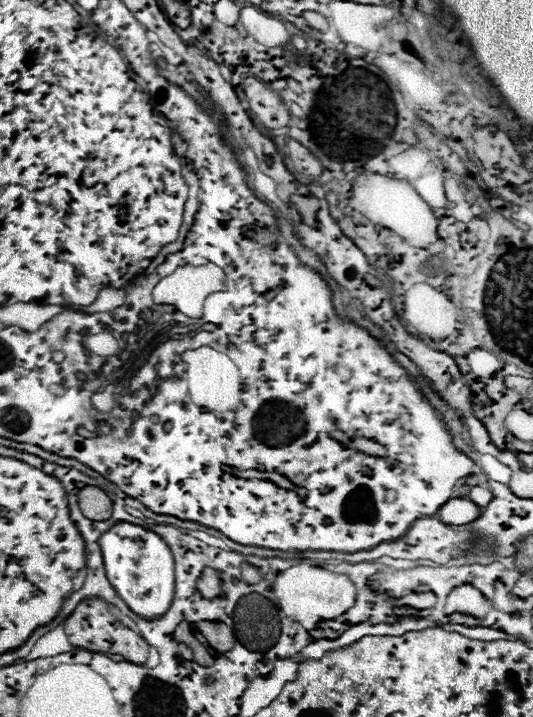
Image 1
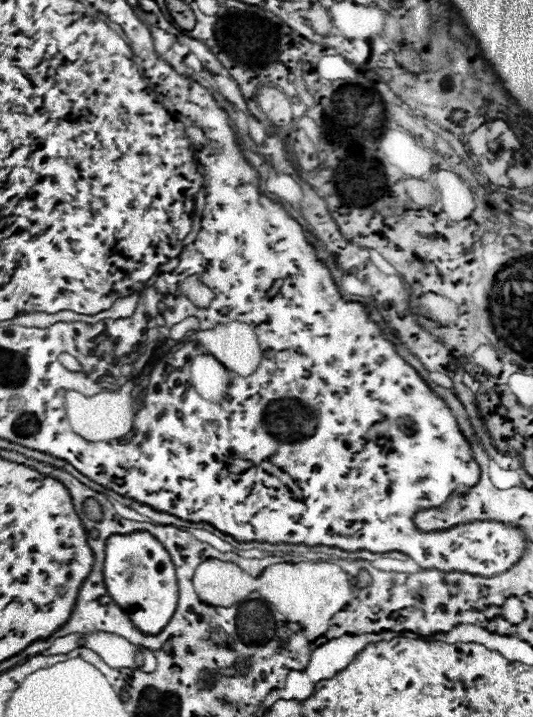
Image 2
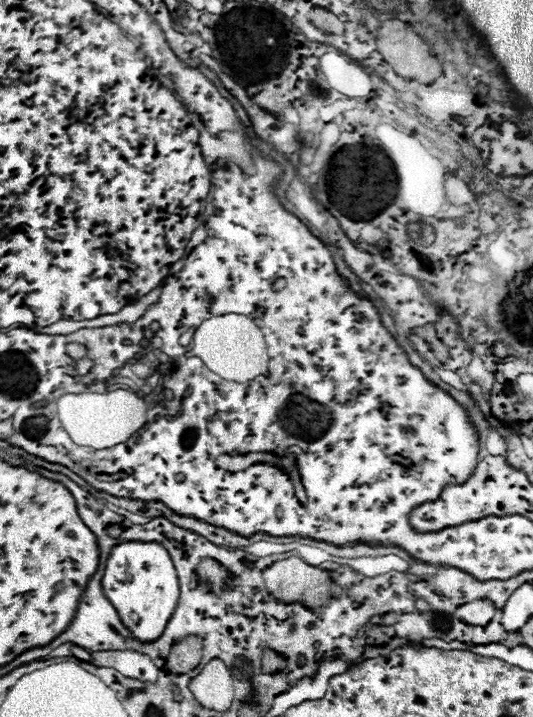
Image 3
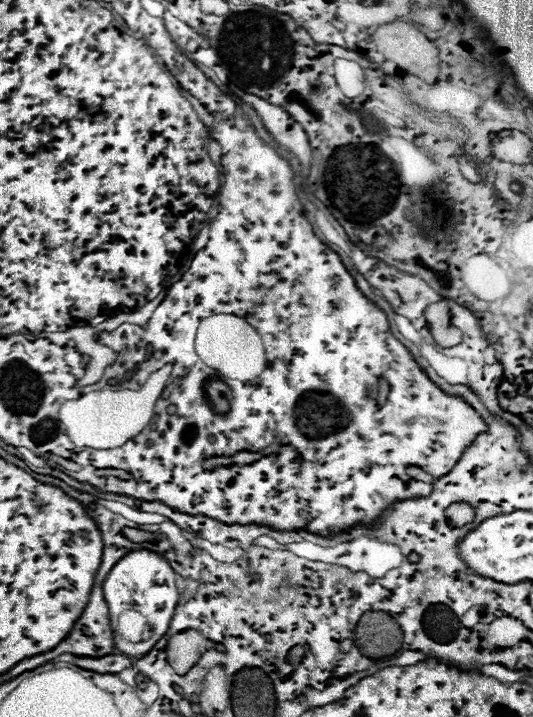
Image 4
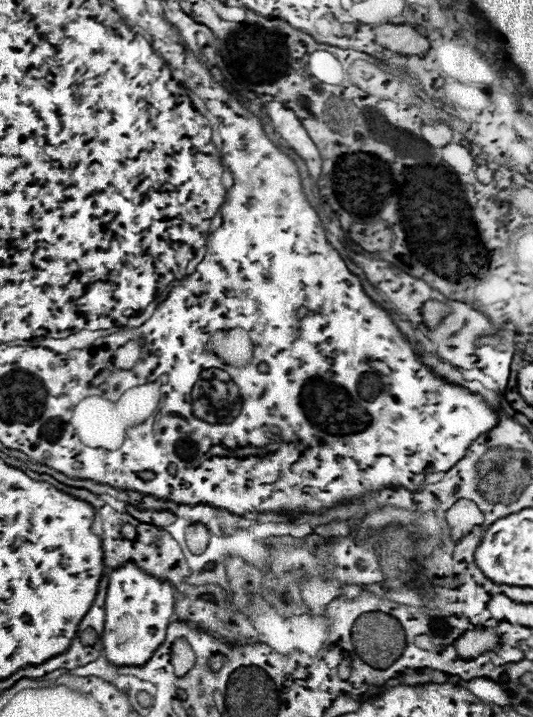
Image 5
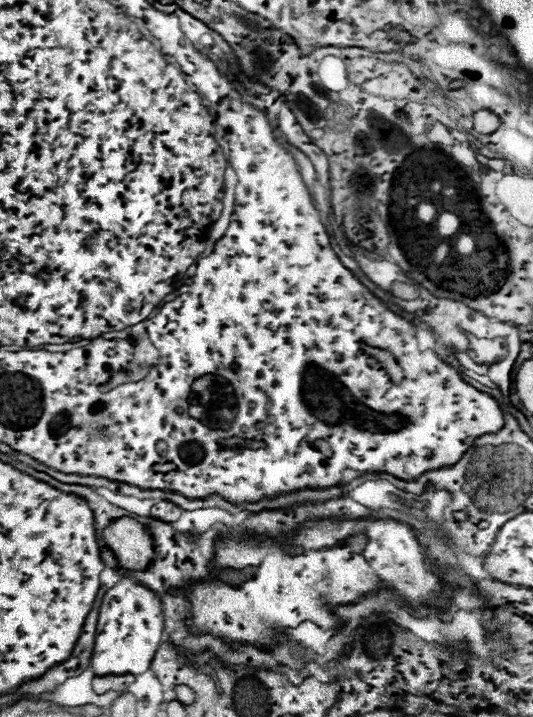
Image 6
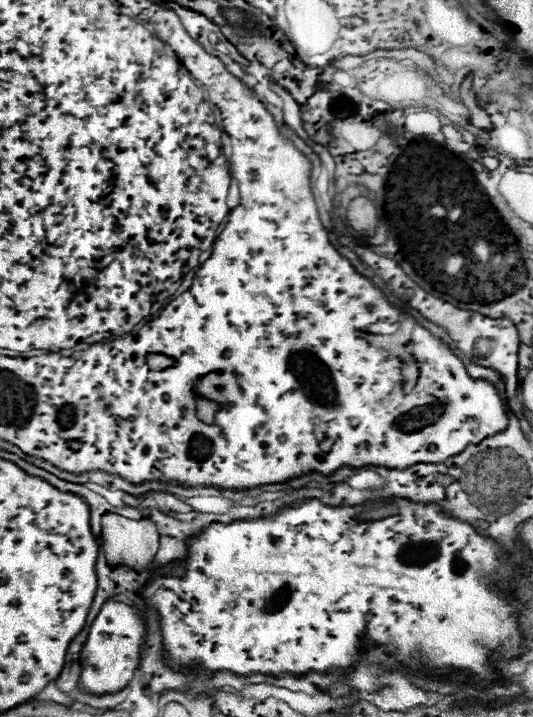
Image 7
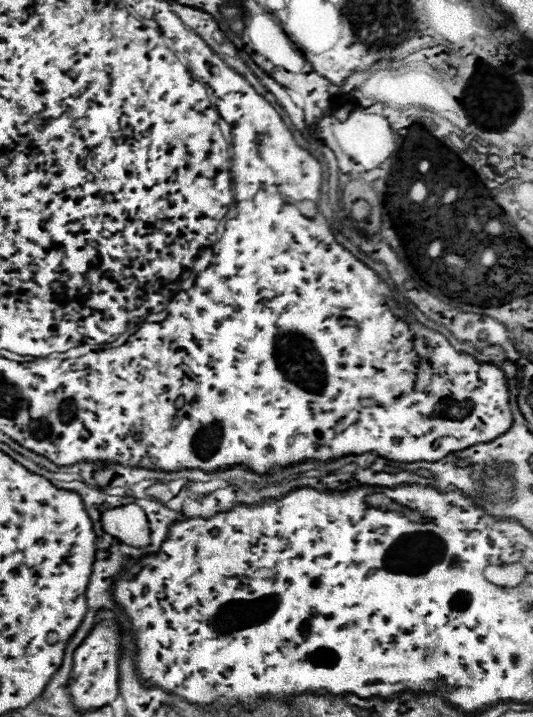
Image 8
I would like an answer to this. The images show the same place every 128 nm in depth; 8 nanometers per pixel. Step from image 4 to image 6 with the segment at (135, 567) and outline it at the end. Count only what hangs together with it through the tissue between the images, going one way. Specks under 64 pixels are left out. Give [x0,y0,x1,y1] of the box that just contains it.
[90,576,164,676]

